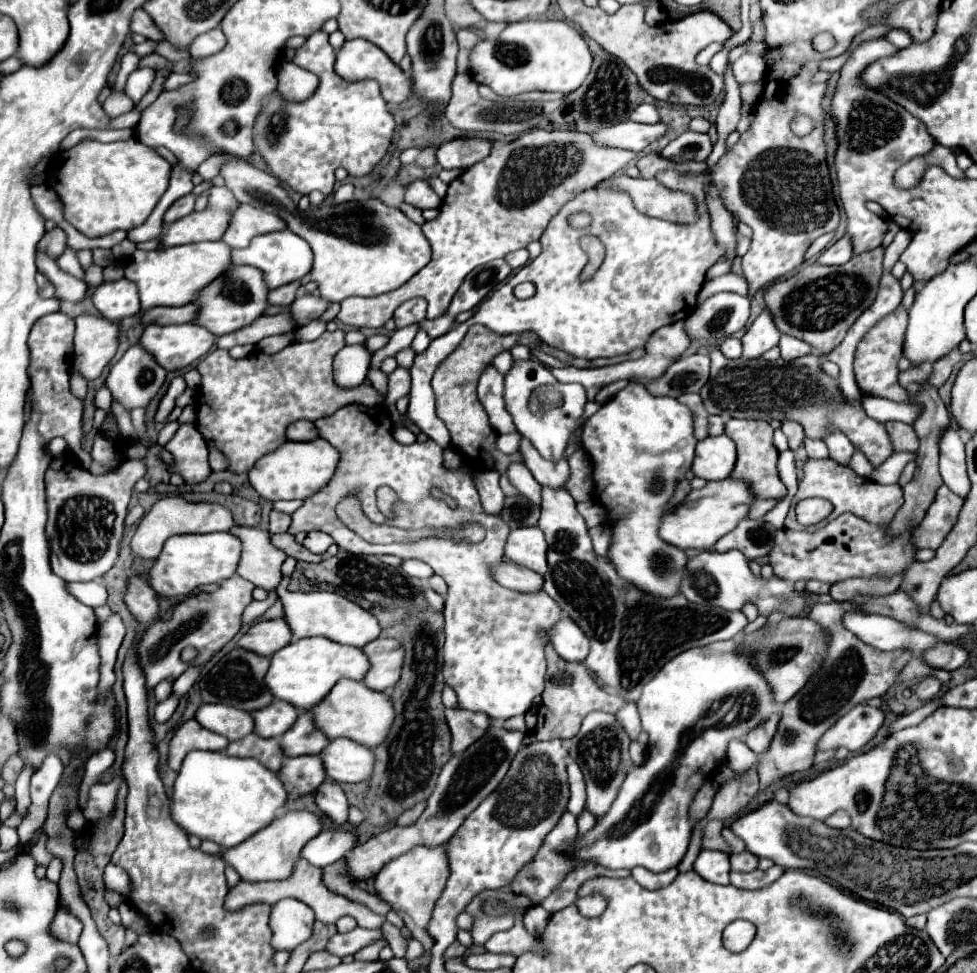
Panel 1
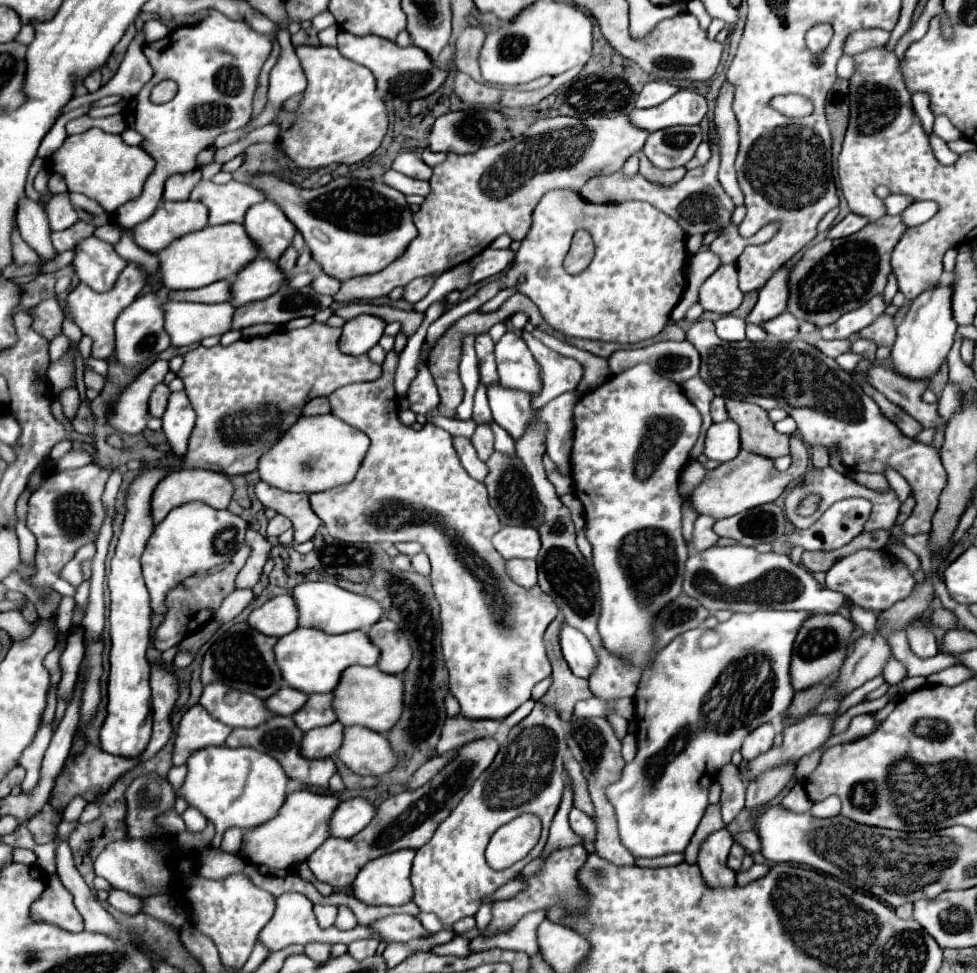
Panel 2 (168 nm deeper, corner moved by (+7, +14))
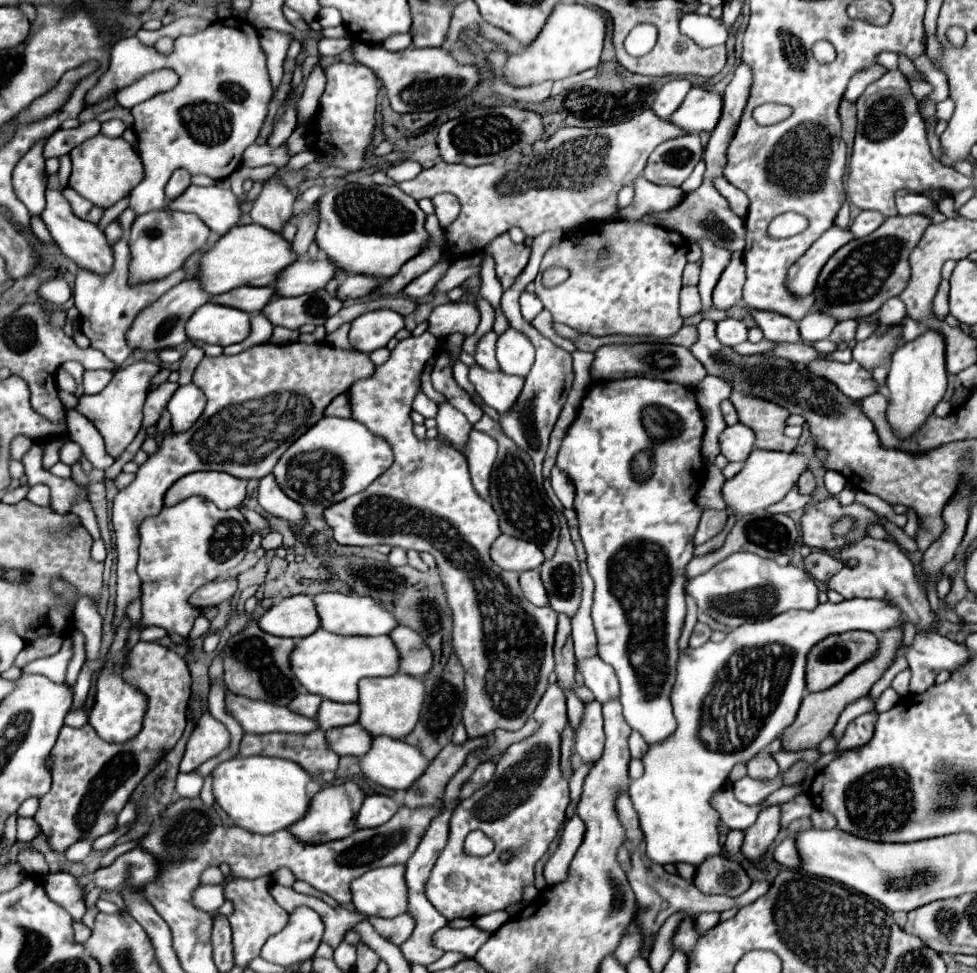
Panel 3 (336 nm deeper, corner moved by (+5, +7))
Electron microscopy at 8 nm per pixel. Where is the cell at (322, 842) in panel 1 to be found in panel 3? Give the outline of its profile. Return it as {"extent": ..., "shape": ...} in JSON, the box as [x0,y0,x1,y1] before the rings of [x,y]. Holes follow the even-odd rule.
{"extent":[357,794,401,828],"shape":[[[371,794],[365,798],[359,816],[357,816],[357,828],[375,828],[385,824],[397,810],[401,808],[401,802],[393,800],[387,794]]]}

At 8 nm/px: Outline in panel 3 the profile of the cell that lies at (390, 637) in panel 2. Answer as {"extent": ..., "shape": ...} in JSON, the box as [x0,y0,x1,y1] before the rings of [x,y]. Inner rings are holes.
{"extent":[389,626,433,678],"shape":[[[397,626],[389,636],[395,640],[395,646],[399,648],[401,672],[423,678],[433,664],[431,648],[427,648],[425,640],[407,626]]]}

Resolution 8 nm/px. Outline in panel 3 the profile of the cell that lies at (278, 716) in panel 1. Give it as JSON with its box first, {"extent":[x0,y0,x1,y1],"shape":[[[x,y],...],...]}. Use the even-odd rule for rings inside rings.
{"extent":[289,694,323,718],"shape":[[[301,694],[289,704],[289,710],[303,714],[303,716],[309,716],[309,718],[315,718],[321,702],[323,702],[323,698],[315,696],[315,694]]]}

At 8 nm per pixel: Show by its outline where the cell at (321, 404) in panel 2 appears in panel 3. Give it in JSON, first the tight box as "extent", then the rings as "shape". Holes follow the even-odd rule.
{"extent":[325,394,351,418],"shape":[[[339,394],[325,410],[327,416],[339,416],[339,418],[349,418],[351,416],[351,404],[347,394]]]}

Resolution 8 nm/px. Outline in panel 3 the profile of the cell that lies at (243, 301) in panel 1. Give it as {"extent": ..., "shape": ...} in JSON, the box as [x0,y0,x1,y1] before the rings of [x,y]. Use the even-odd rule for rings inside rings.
{"extent":[275,258,337,296],"shape":[[[299,258],[295,264],[285,268],[277,282],[275,282],[275,296],[301,296],[303,290],[321,290],[327,286],[329,280],[333,280],[337,268],[331,264],[331,260],[305,260]]]}

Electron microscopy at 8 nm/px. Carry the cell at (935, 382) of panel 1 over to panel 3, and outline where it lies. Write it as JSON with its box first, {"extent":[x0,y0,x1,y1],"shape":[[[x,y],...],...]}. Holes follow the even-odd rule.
{"extent":[807,360,877,400],"shape":[[[811,360],[807,368],[815,376],[823,376],[825,380],[831,380],[831,384],[835,384],[851,400],[861,400],[877,392],[877,384],[871,372],[855,362],[841,364],[831,360]]]}

